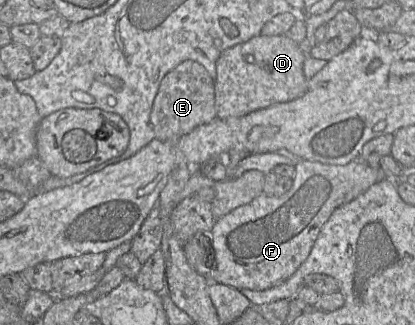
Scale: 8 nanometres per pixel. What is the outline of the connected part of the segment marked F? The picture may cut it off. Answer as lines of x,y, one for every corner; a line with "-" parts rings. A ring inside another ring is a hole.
359,159
346,165
330,165
301,160
295,165
291,189
280,197
261,193
250,203
242,205
215,220
210,232
214,251
214,264
210,280
227,286
250,290
266,290
290,276
307,259
314,242
332,212
366,191
371,185
386,179
381,169
369,166

